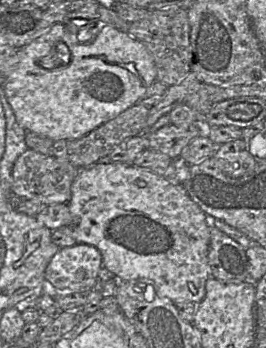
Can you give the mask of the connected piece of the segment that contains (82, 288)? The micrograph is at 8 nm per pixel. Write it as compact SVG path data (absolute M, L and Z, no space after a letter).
M88 244L60 248L45 270L47 280L58 293L87 293L94 289L102 267L100 251Z

